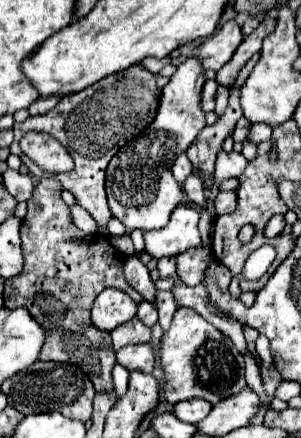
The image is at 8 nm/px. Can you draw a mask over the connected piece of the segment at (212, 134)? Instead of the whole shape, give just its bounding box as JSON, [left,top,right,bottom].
[196,88,242,178]

